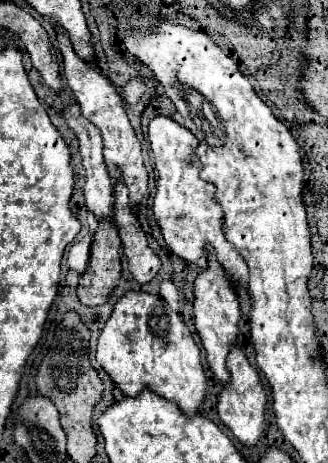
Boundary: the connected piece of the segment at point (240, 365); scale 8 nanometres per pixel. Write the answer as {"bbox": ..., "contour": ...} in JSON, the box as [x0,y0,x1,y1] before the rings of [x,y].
{"bbox":[217,346,267,446],"contour":[[[233,346],[231,354],[227,356],[227,368],[231,372],[231,384],[227,384],[223,388],[223,392],[219,394],[219,404],[217,404],[217,412],[219,412],[219,420],[235,434],[235,438],[245,444],[245,446],[255,446],[259,442],[259,438],[265,432],[265,404],[267,404],[267,396],[261,384],[259,374],[255,372],[255,368],[251,368],[251,364],[247,362],[245,354]]]}

